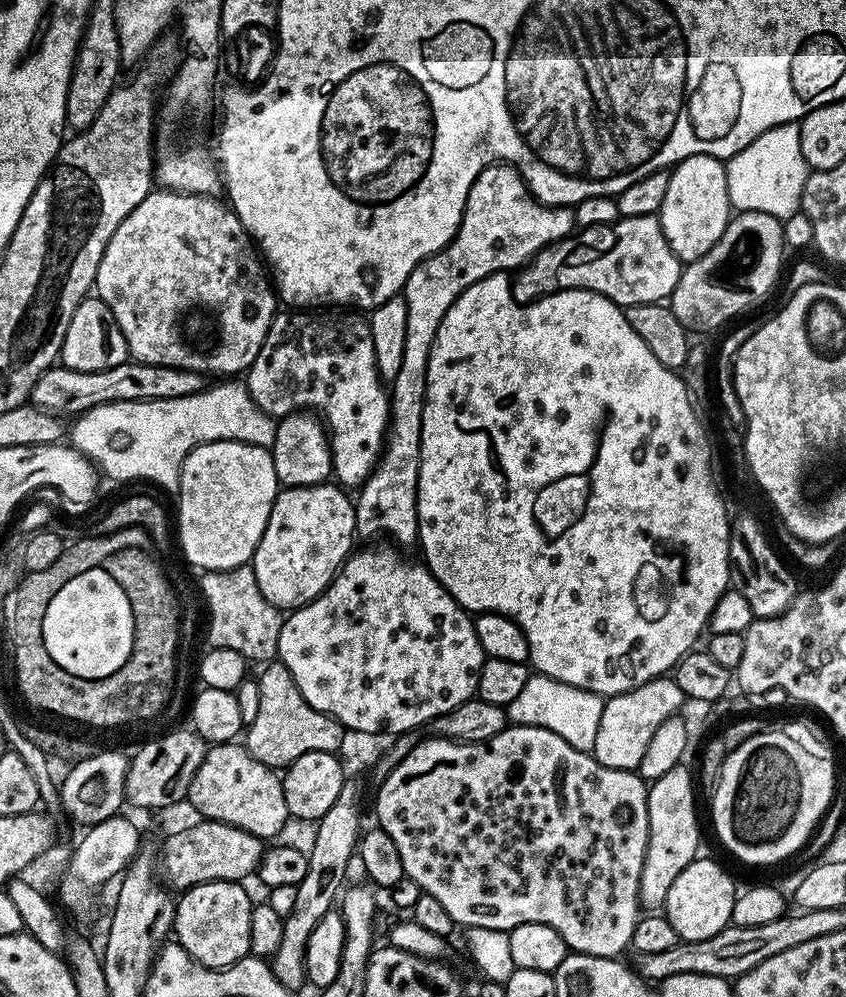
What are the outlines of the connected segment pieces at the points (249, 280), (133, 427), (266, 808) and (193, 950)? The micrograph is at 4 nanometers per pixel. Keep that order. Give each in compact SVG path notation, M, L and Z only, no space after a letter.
M153 190L149 192L145 200L138 202L138 206L124 219L122 226L118 226L118 230L114 230L114 238L110 238L110 242L102 254L102 262L98 262L94 292L102 302L106 302L106 306L110 306L114 318L126 338L128 355L131 359L158 366L174 366L182 370L203 372L208 378L232 378L235 377L232 376L235 372L247 373L254 358L258 358L258 350L262 350L262 342L278 311L278 297L274 291L273 281L266 271L265 261L236 213L223 199L216 196L195 196L189 192Z
M216 382L186 398L110 402L94 406L75 417L70 428L71 447L88 457L101 473L112 480L153 480L175 489L180 467L200 444L215 440L240 440L271 449L277 421L262 411L243 383Z
M240 742L214 744L205 751L202 766L198 766L198 774L194 774L187 801L201 812L204 820L217 820L218 823L241 828L264 842L270 841L271 836L272 839L279 837L283 824L289 819L283 779L273 769L258 762L258 758L251 756L247 747Z
M208 881L194 885L176 900L175 939L199 964L208 968L231 968L250 953L250 914L254 900L248 897L243 883L230 881Z

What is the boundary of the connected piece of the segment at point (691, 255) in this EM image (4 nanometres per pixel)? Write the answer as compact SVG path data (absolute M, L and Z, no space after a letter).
M688 156L670 172L670 186L662 198L660 225L670 248L681 262L702 258L722 238L734 209L728 197L728 170L716 156Z

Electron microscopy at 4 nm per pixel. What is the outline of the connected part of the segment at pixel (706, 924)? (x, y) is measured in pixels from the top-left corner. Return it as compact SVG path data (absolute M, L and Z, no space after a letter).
M697 858L690 866L686 866L686 870L682 870L682 874L678 874L678 878L674 878L674 886L670 886L670 894L666 894L662 912L680 935L681 941L714 938L714 934L732 924L737 895L738 887L722 865Z

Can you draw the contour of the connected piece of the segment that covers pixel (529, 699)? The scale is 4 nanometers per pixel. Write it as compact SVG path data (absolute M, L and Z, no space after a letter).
M534 674L528 678L514 702L507 705L507 709L509 721L513 725L534 725L548 729L565 738L575 749L589 753L593 748L598 722L601 721L604 700L596 692L584 691L550 679L549 676Z

